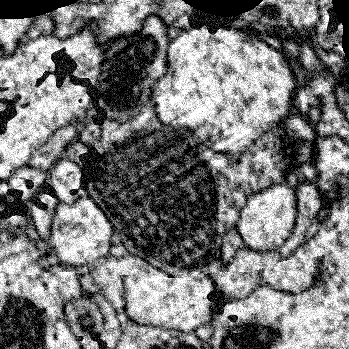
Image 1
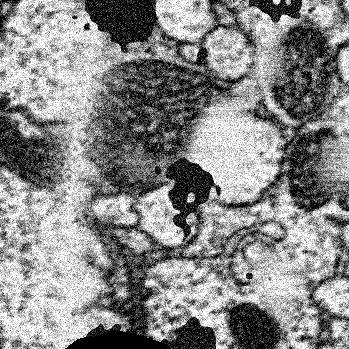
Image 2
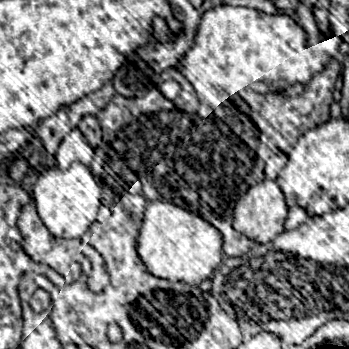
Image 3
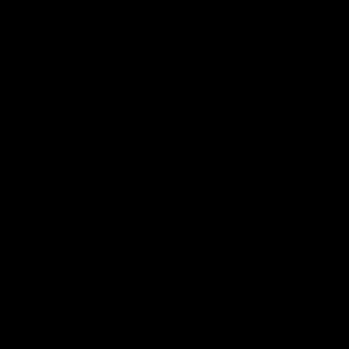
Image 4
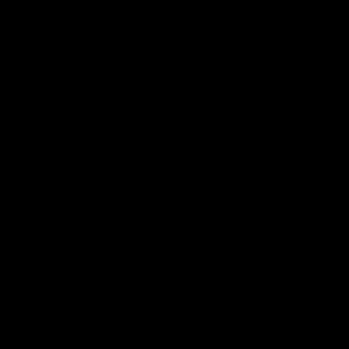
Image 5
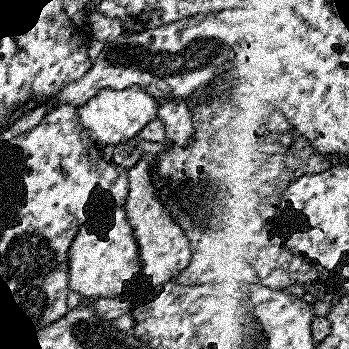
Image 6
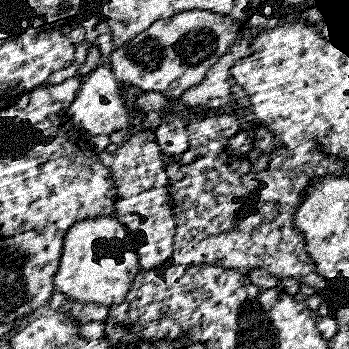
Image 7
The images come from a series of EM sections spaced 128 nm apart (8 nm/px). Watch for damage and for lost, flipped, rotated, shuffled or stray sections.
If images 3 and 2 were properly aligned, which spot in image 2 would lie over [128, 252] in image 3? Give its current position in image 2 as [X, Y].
[250, 201]

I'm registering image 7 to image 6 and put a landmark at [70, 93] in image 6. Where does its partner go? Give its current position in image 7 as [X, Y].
[63, 91]

